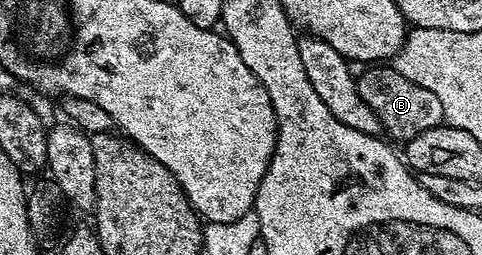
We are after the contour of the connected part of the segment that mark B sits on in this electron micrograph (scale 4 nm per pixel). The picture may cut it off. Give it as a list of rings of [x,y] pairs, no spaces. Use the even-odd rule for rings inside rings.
[[[369,65],[362,71],[365,72],[356,76],[359,97],[367,101],[371,113],[375,113],[375,117],[381,122],[382,132],[390,140],[408,141],[419,133],[427,133],[427,129],[435,129],[445,123],[443,106],[439,98],[435,97],[430,89],[425,89],[403,77],[392,65]]]

